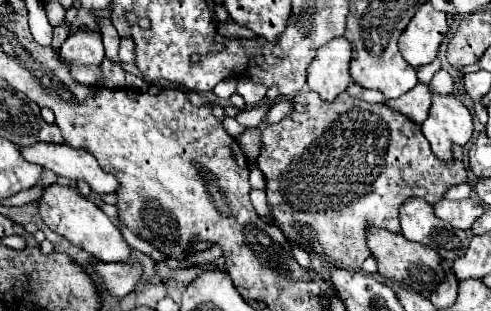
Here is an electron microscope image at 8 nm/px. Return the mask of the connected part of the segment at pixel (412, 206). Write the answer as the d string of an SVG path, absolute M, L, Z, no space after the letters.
M410 198L402 204L400 226L404 238L434 248L446 262L462 258L470 242L464 230L458 230L444 220L438 220L432 206L426 200L418 198Z

